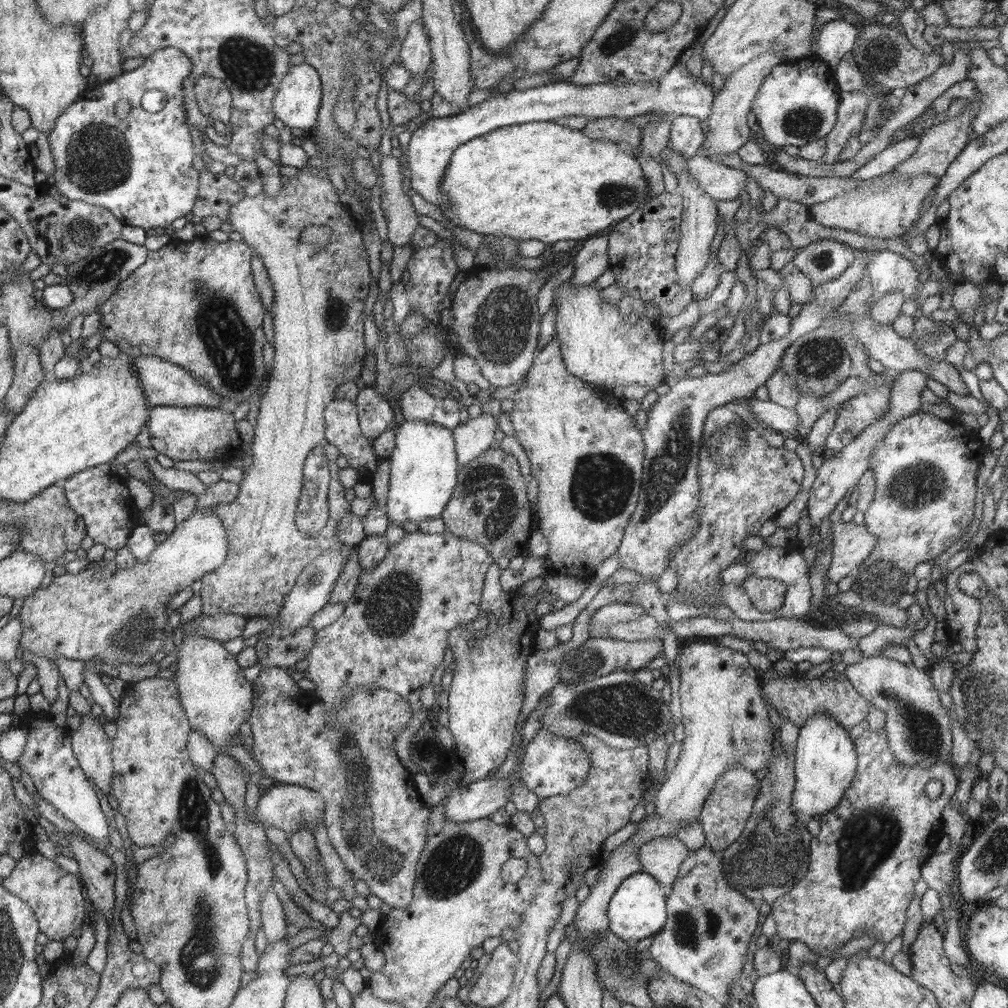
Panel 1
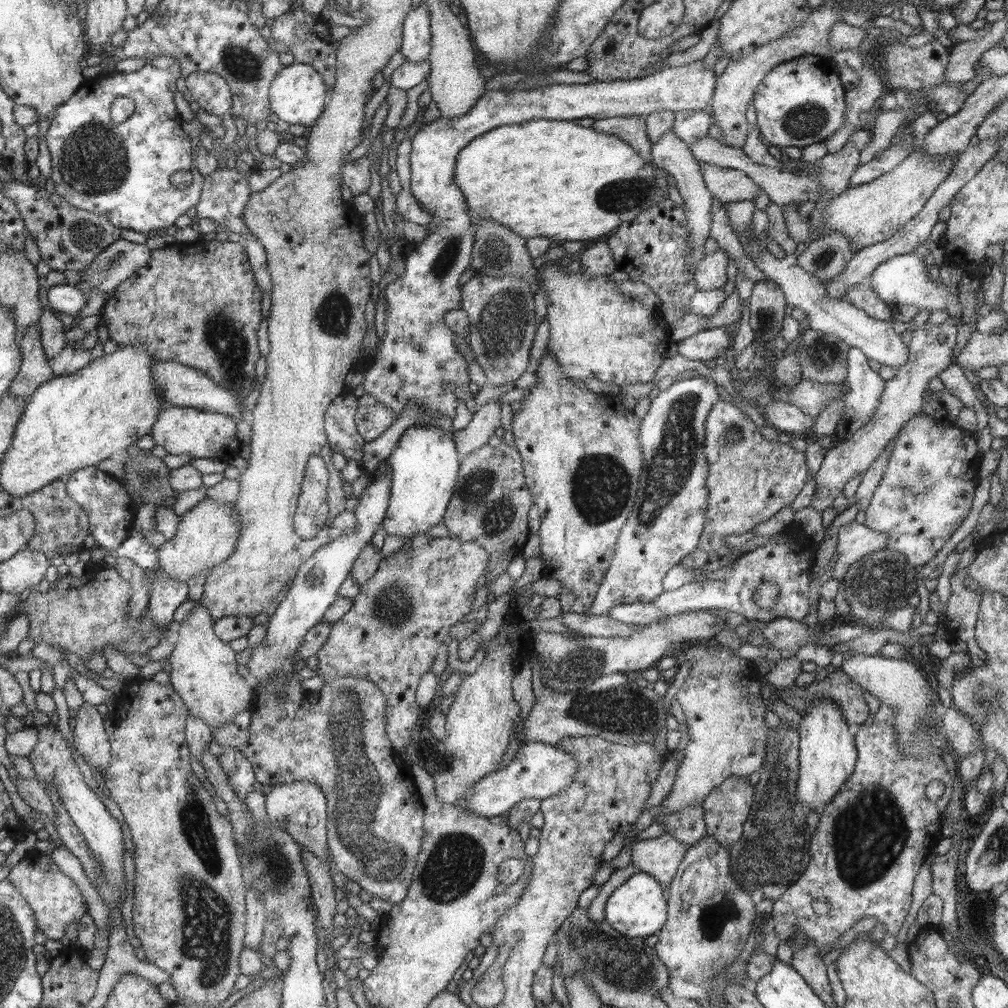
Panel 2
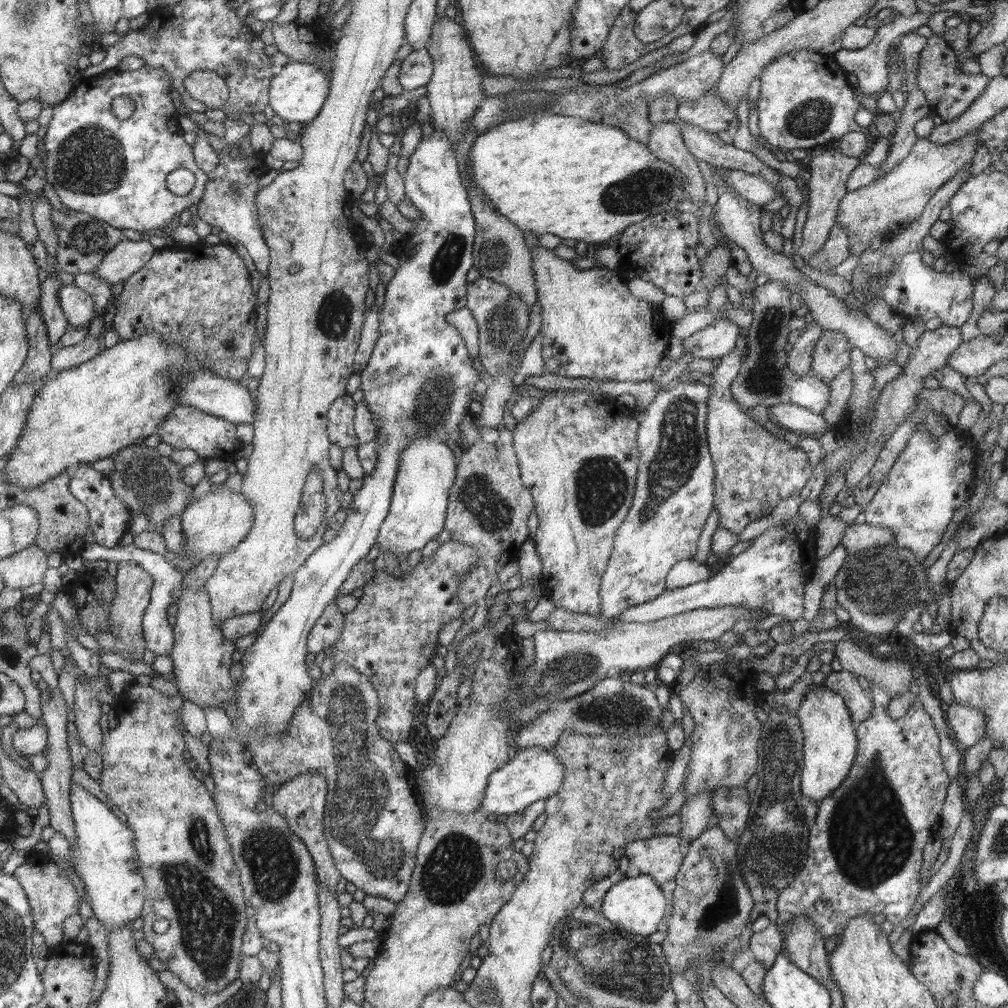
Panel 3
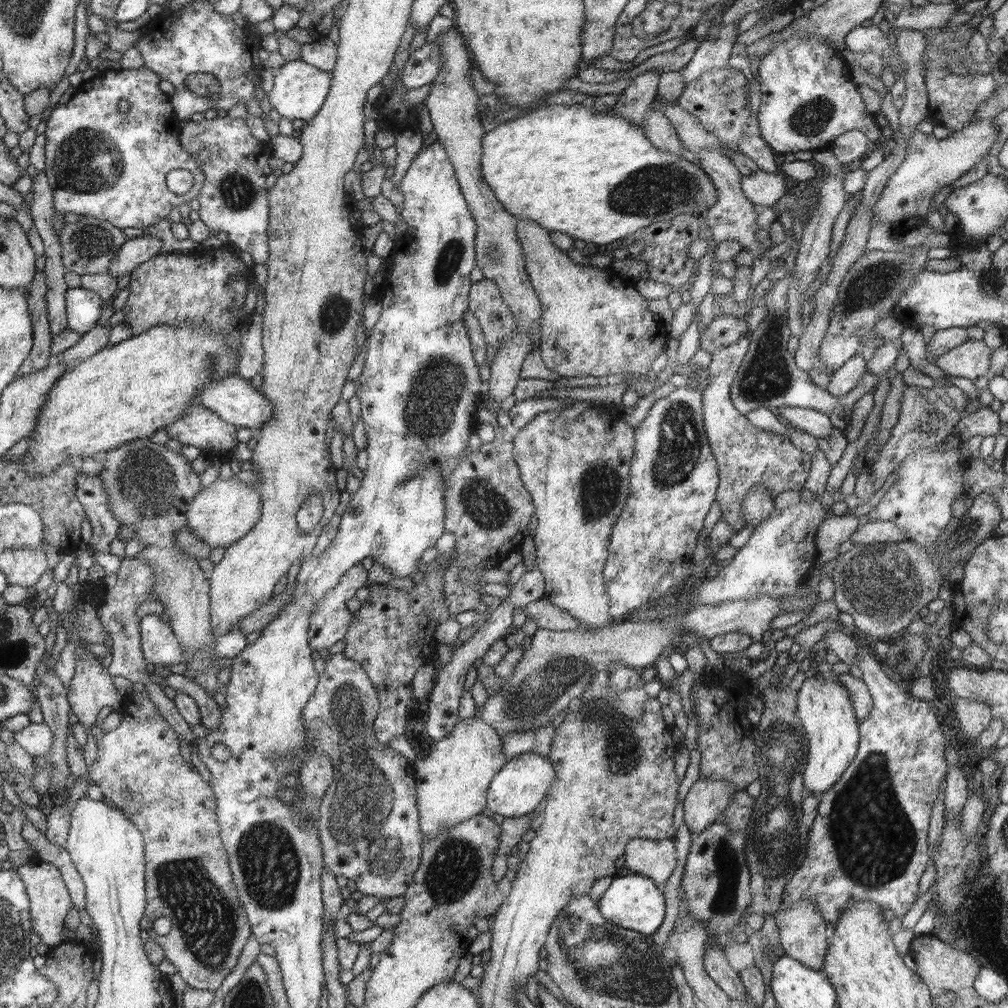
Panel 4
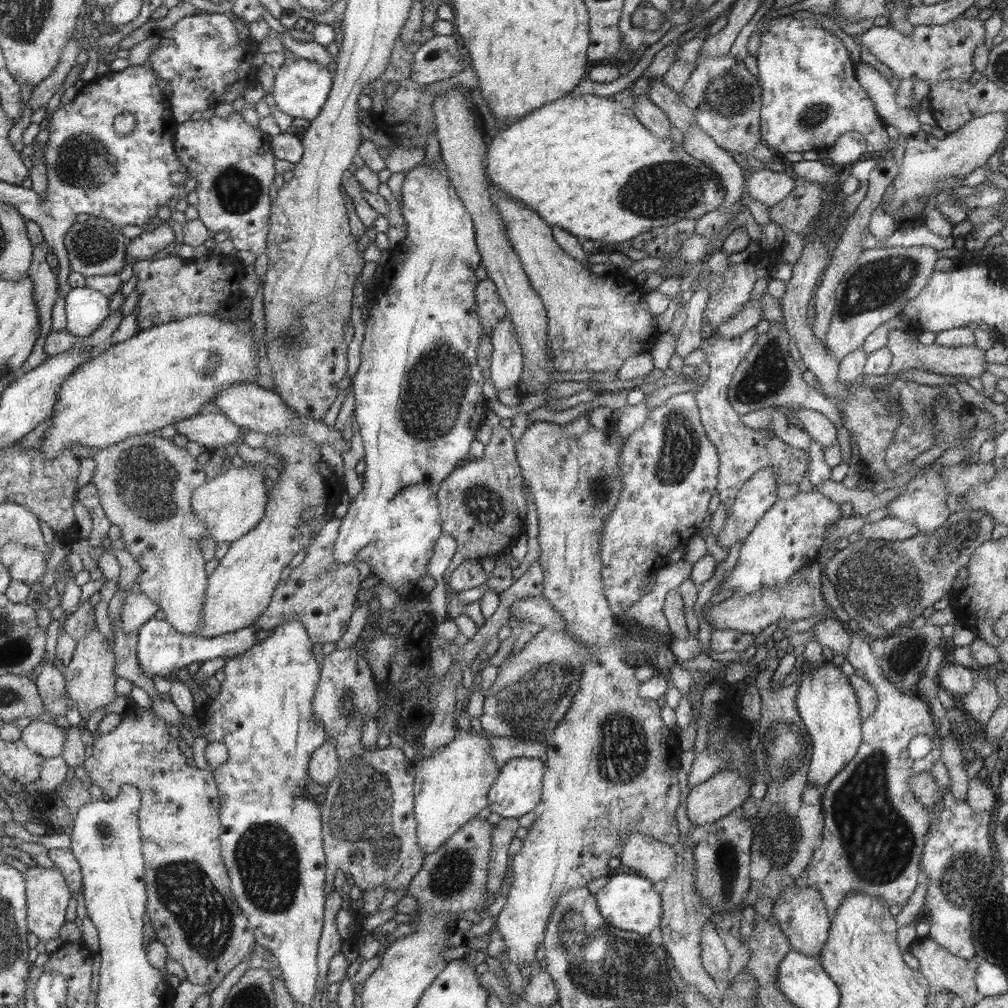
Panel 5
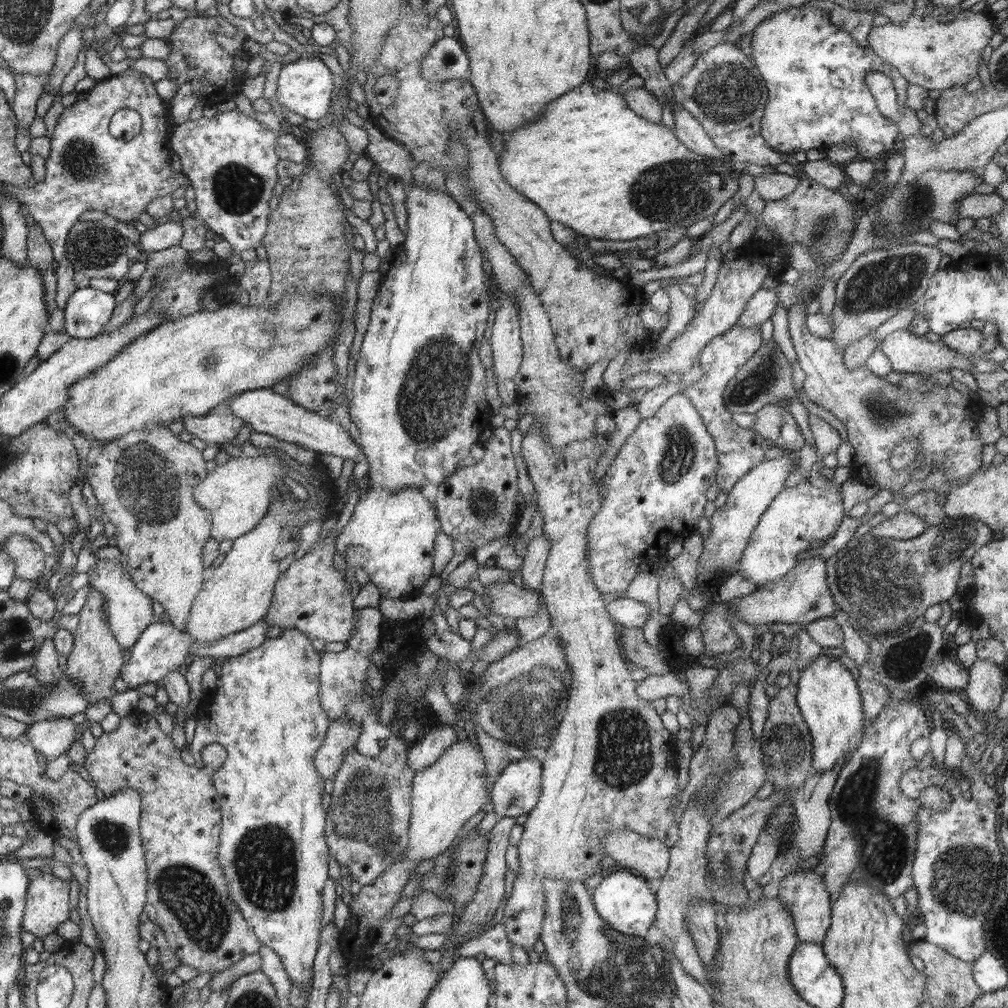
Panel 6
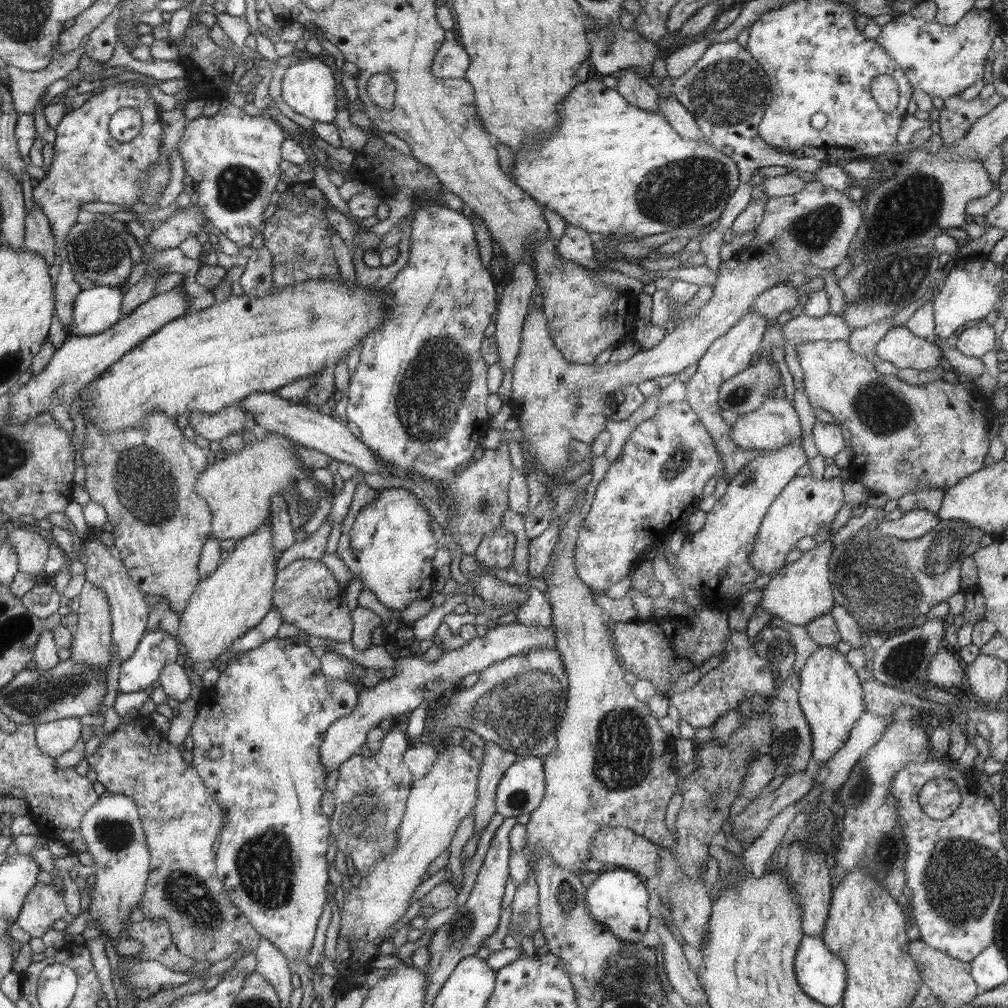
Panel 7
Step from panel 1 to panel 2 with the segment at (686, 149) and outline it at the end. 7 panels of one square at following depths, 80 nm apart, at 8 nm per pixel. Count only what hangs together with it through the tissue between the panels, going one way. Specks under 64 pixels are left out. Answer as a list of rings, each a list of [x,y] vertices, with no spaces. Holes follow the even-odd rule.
[[[710,107],[702,111],[680,111],[675,113],[674,135],[682,140],[682,143],[692,147],[694,141],[709,135],[710,127],[713,125],[716,125],[716,121],[712,119]]]

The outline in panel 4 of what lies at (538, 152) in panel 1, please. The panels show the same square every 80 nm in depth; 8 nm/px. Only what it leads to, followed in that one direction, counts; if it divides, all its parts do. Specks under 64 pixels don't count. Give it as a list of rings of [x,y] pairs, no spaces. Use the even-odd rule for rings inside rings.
[[[615,102],[610,103],[604,110],[604,113],[597,113],[594,105],[592,107],[584,107],[582,104],[573,106],[548,106],[533,109],[530,113],[525,114],[522,118],[506,119],[504,122],[498,123],[497,128],[490,130],[484,136],[484,160],[482,161],[483,179],[487,180],[488,186],[496,197],[499,198],[500,204],[512,216],[519,218],[529,218],[532,222],[537,222],[542,228],[551,232],[563,232],[571,236],[575,240],[584,240],[590,246],[600,244],[610,244],[616,240],[622,240],[625,236],[631,235],[639,228],[647,227],[649,224],[658,221],[667,221],[677,217],[680,214],[693,214],[704,207],[712,208],[718,192],[712,184],[710,177],[698,165],[694,165],[687,159],[675,154],[675,152],[667,152],[667,150],[656,149],[648,138],[644,137],[643,129],[638,129],[636,125],[618,112],[618,105]]]

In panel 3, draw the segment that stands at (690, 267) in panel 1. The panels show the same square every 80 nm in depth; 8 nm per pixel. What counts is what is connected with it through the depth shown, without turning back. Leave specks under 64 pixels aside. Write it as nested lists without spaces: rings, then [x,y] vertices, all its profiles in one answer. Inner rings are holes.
[[[656,123],[651,125],[648,134],[648,149],[656,157],[668,164],[674,164],[684,176],[687,176],[687,187],[691,192],[693,203],[704,203],[707,200],[702,172],[696,159],[686,148],[680,128],[674,123]]]

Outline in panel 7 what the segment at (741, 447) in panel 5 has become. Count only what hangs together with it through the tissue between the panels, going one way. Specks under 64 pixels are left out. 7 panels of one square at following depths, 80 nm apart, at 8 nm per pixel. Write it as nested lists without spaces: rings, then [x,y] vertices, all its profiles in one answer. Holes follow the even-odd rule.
[[[755,312],[746,313],[738,324],[734,325],[706,350],[704,356],[697,362],[697,371],[685,378],[685,400],[698,413],[699,420],[707,427],[707,431],[715,437],[716,448],[719,448],[720,458],[724,461],[723,475],[728,481],[732,476],[736,476],[736,473],[740,472],[751,460],[764,455],[766,451],[743,449],[735,443],[729,431],[733,424],[721,415],[721,408],[718,404],[719,390],[726,379],[742,372],[756,358],[760,351],[762,337],[767,331],[767,324],[768,318],[762,318]]]

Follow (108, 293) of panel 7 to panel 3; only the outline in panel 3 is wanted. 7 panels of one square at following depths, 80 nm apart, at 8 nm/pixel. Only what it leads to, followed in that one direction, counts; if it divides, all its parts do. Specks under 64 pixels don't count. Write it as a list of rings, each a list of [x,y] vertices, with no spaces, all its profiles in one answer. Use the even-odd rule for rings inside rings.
[[[74,284],[61,286],[58,291],[58,300],[70,325],[89,326],[92,319],[97,316],[93,296]]]

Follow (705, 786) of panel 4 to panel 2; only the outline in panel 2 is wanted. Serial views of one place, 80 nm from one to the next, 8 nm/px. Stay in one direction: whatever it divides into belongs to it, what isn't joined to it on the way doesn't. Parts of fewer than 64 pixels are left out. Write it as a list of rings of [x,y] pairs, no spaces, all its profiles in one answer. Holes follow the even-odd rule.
[[[702,802],[694,806],[687,806],[676,813],[678,816],[678,828],[672,830],[672,834],[682,841],[685,845],[694,846],[704,837],[704,821]]]

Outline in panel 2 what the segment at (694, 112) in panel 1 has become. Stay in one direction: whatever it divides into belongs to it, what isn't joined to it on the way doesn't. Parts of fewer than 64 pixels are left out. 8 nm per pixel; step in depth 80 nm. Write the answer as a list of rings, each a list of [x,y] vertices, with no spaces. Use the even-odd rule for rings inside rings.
[[[696,60],[692,64],[680,66],[679,68],[664,67],[663,70],[653,72],[646,77],[635,80],[618,80],[611,82],[594,82],[594,84],[554,84],[544,86],[535,90],[492,90],[486,92],[475,107],[454,120],[437,119],[434,122],[423,124],[416,136],[411,139],[411,153],[409,165],[411,168],[410,194],[416,198],[418,204],[426,210],[427,215],[434,215],[431,224],[426,226],[429,235],[418,244],[408,256],[405,257],[404,275],[397,277],[387,285],[384,294],[387,296],[388,314],[385,322],[386,333],[380,344],[379,351],[369,360],[366,371],[366,378],[363,380],[364,390],[371,394],[378,402],[385,404],[399,414],[404,410],[408,401],[414,401],[421,409],[425,410],[425,416],[419,420],[417,427],[438,427],[433,426],[427,416],[446,415],[452,420],[454,408],[456,408],[457,397],[452,394],[454,386],[464,388],[466,391],[470,384],[469,376],[466,374],[466,359],[462,358],[454,348],[454,332],[446,326],[443,316],[449,310],[458,309],[463,300],[463,293],[458,279],[462,272],[470,264],[470,252],[474,240],[474,225],[470,214],[468,214],[468,202],[464,199],[464,193],[458,189],[455,183],[455,164],[458,162],[459,152],[472,143],[472,140],[490,130],[498,129],[506,125],[516,125],[526,121],[537,119],[574,121],[580,118],[606,119],[613,117],[630,117],[635,115],[646,118],[657,111],[702,111],[710,107],[715,85],[718,77],[714,70],[707,70],[704,67],[704,60]]]

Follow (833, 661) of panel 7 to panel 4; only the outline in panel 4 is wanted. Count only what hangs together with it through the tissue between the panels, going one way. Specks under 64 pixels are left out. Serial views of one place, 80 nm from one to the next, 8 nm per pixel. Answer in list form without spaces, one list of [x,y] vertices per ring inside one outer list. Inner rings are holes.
[[[817,672],[814,677],[801,677],[797,695],[797,715],[802,721],[809,746],[803,772],[803,785],[807,794],[813,792],[819,796],[830,790],[852,764],[859,745],[859,722],[848,691],[838,678],[825,680]]]

